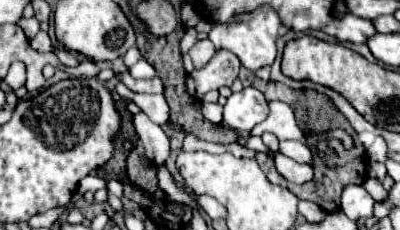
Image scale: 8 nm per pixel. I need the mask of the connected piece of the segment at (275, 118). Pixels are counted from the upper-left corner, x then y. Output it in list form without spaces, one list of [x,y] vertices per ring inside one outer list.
[[[271,102],[269,106],[271,106],[271,112],[269,112],[267,120],[257,124],[251,130],[251,134],[261,136],[263,132],[271,132],[279,140],[301,140],[301,142],[305,142],[303,132],[301,132],[301,128],[295,122],[293,110],[287,104],[283,104],[283,102]]]

